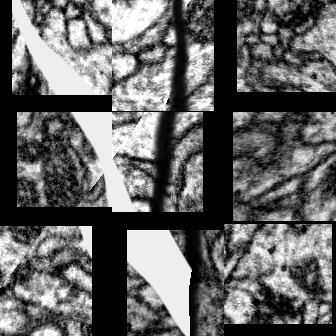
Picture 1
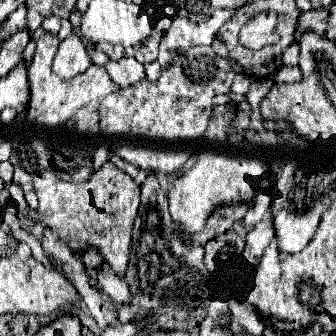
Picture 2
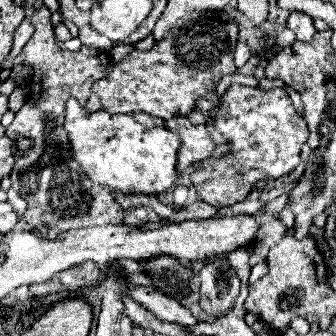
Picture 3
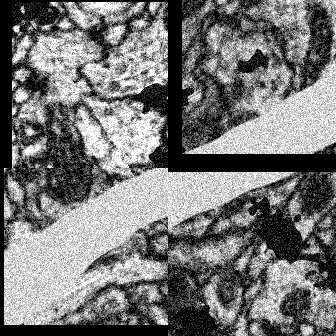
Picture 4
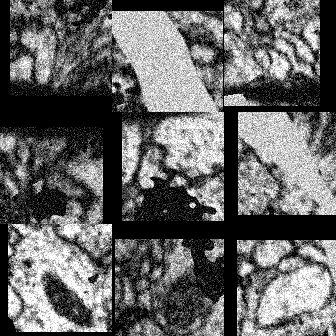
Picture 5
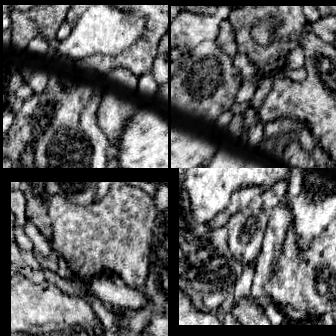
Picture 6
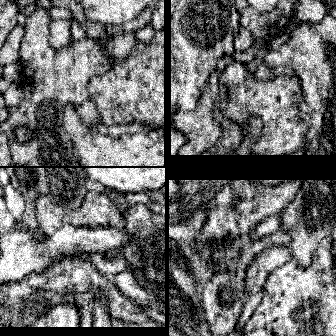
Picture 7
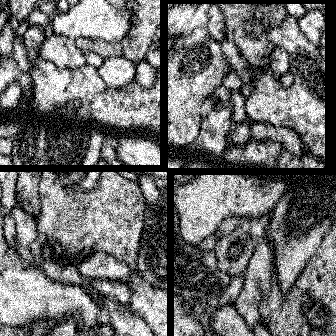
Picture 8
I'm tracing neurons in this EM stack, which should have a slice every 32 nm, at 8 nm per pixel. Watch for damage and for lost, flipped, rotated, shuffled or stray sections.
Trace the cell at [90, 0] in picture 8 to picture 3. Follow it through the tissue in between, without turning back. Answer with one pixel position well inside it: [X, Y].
[116, 19]

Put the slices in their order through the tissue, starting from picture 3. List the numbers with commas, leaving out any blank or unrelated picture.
3, 4, 7, 1, 5, 2, 6, 8

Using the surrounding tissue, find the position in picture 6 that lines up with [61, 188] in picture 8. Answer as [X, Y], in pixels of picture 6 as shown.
[72, 207]

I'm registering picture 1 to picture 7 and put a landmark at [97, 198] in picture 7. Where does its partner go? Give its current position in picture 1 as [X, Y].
[128, 173]

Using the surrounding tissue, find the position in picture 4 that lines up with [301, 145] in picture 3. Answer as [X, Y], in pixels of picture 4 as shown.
[286, 87]

